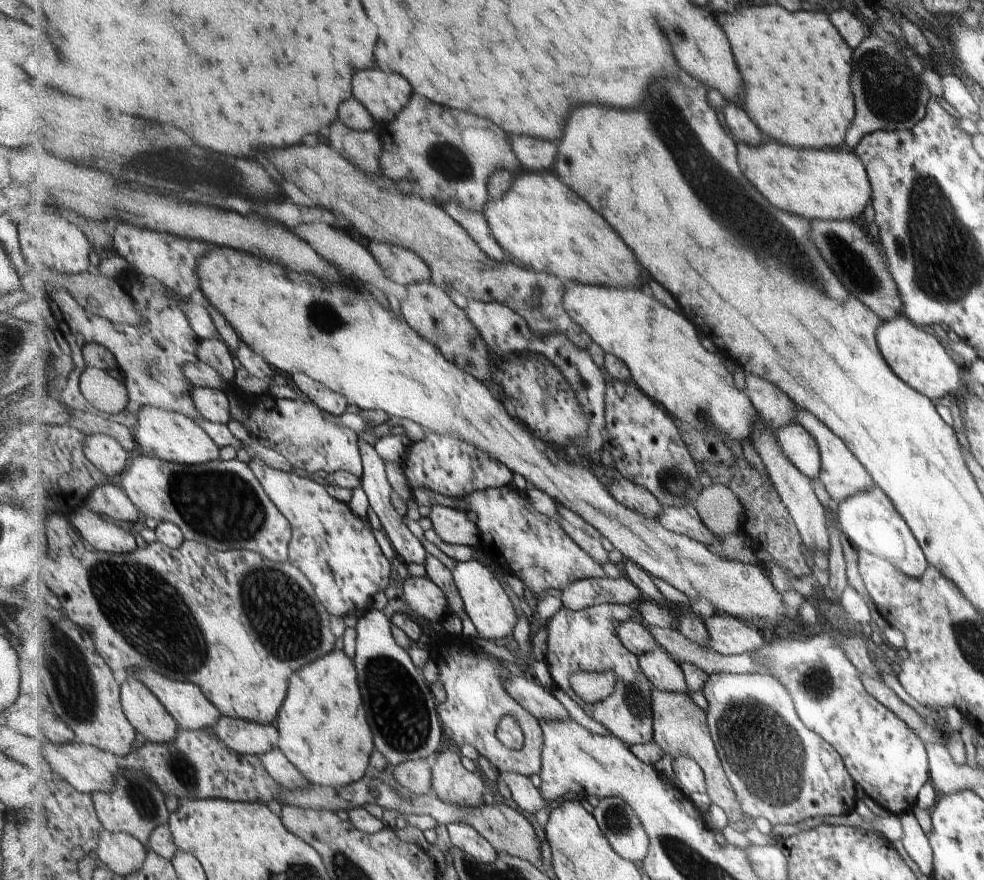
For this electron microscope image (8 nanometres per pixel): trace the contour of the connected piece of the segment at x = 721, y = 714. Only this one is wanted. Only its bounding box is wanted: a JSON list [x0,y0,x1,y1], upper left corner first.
[702,673,857,825]

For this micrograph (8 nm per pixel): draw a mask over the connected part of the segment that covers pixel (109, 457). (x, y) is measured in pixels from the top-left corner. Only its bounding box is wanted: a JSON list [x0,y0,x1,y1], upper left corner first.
[84,433,130,480]

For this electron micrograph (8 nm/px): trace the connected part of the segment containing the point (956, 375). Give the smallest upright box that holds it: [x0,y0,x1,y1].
[877,314,961,400]

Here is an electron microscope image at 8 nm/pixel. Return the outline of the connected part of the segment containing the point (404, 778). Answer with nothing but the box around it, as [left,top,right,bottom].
[394,760,433,795]

